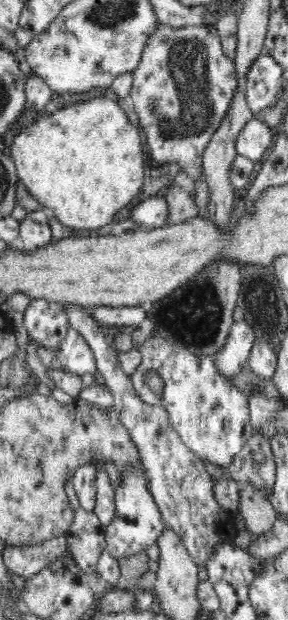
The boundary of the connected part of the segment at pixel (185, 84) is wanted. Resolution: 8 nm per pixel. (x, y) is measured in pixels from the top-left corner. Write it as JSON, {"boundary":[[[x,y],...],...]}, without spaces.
{"boundary":[[[160,24],[144,46],[141,60],[133,71],[132,89],[129,93],[140,127],[146,133],[150,159],[163,169],[170,163],[177,163],[193,181],[198,180],[202,174],[204,175],[204,148],[226,115],[236,89],[236,68],[233,66],[233,59],[224,55],[221,37],[215,26],[172,28]]]}

